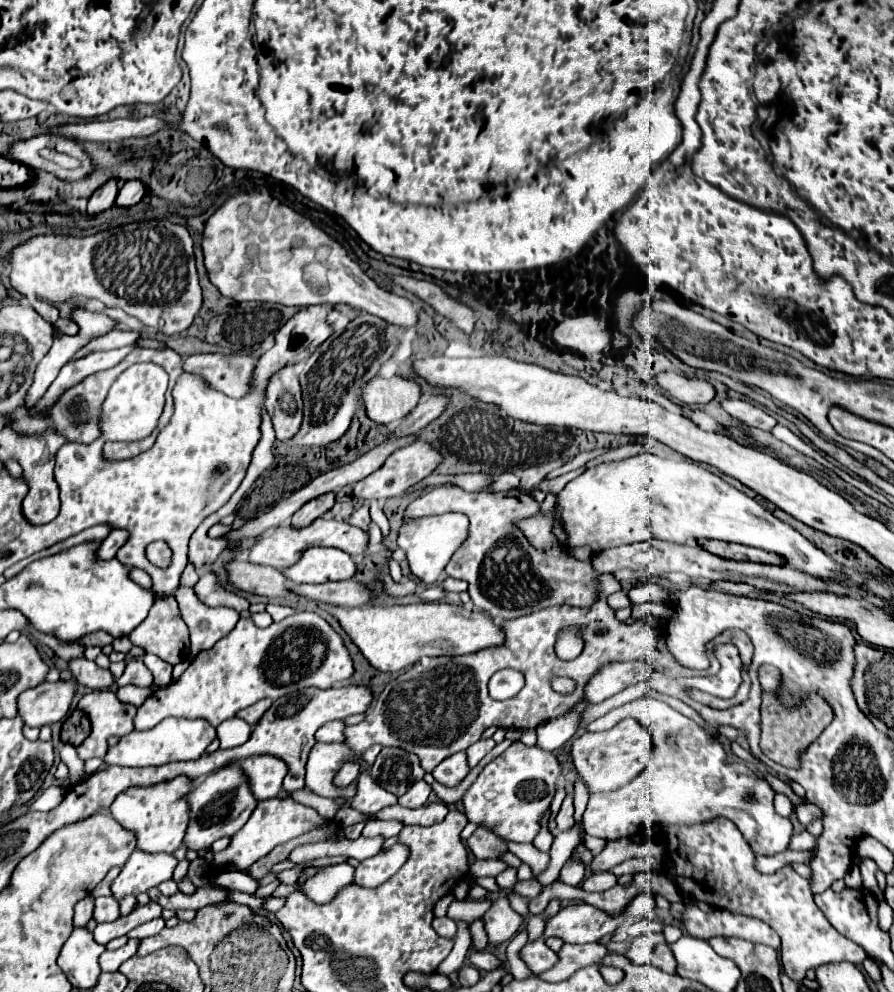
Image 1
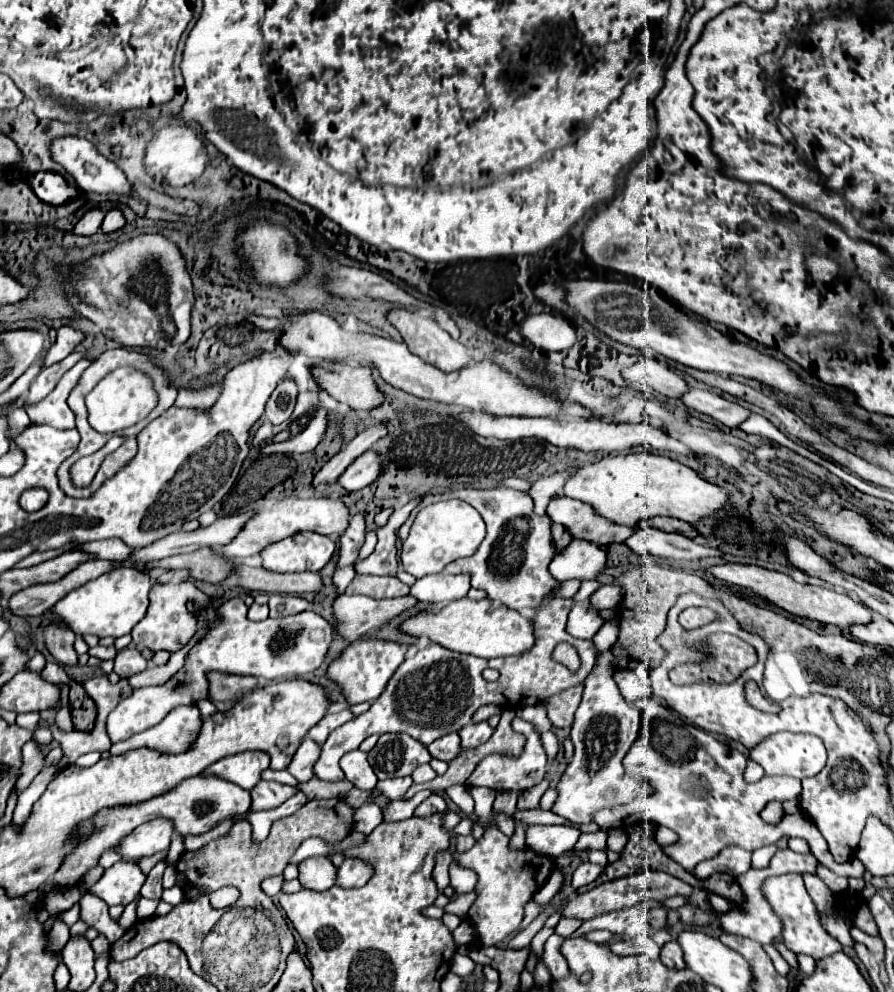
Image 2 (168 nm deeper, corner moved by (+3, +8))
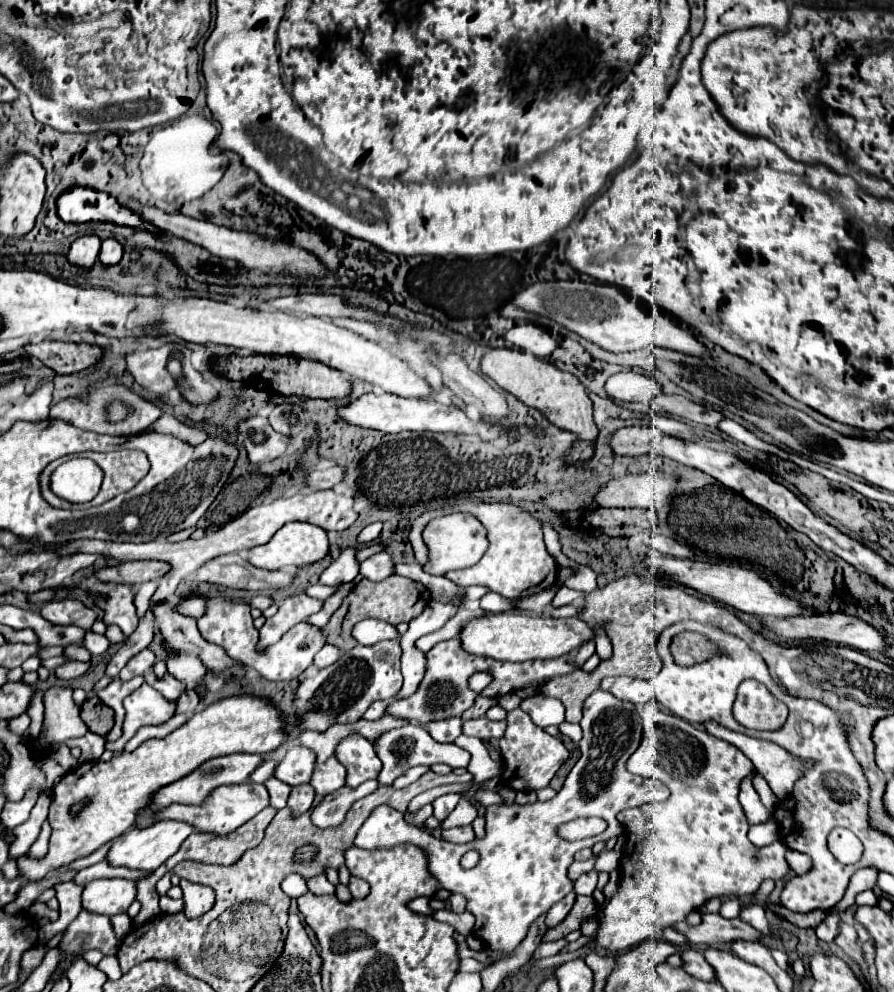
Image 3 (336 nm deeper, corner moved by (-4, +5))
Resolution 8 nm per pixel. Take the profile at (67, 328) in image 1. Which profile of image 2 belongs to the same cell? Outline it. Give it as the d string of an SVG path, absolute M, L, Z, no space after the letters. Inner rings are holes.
M61 327L57 333L57 341L51 345L47 357L41 361L41 367L45 369L45 367L51 367L53 363L59 363L61 359L65 359L75 349L75 345L83 341L83 337L85 335L81 331L75 331L71 327Z

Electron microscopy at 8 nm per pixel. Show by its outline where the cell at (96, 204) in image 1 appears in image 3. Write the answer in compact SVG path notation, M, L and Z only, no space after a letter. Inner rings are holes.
M84 234L72 242L72 248L68 252L68 260L76 266L90 268L100 252L100 238L96 234Z

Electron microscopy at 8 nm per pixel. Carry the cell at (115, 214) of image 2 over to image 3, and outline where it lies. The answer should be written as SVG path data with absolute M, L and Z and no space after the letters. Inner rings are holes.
M106 238L102 242L102 250L100 250L100 256L98 260L104 264L104 266L110 266L110 264L118 264L120 258L122 258L122 252L124 252L124 246L116 240L116 238Z

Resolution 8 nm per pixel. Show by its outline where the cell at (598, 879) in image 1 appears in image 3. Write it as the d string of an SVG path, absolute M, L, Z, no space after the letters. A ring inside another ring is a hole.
M590 870L586 874L582 874L576 882L574 882L574 892L576 894L586 894L590 896L596 890L596 880L598 880L598 872Z

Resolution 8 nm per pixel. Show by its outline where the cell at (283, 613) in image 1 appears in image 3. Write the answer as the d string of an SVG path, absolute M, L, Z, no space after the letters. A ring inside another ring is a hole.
M296 594L296 596L288 596L280 602L278 612L266 620L266 624L260 628L260 638L264 642L260 642L260 648L266 648L270 644L274 644L284 632L288 632L294 624L306 620L308 616L316 614L320 608L324 606L324 600L312 598L308 594Z

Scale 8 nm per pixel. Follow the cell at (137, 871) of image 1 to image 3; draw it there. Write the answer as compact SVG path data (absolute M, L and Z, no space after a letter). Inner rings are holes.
M124 878L110 880L92 880L84 886L82 906L96 914L114 916L126 912L128 906L136 900L136 882Z

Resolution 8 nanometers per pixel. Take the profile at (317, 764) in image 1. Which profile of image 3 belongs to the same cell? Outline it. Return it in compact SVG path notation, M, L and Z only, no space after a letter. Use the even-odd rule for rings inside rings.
M296 746L286 752L274 776L290 786L298 786L298 784L310 782L314 766L316 766L316 756L312 756L312 750L304 746Z

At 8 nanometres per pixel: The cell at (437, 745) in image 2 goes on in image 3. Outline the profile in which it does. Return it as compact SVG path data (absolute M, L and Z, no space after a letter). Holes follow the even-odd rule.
M448 718L428 724L430 736L440 744L452 744L462 734L462 720L460 718Z

